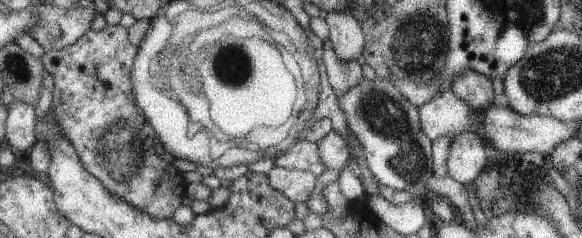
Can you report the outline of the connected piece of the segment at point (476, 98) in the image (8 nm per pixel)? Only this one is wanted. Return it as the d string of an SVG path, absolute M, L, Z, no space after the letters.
M466 70L451 81L451 90L473 108L483 110L493 104L493 80L477 71Z

